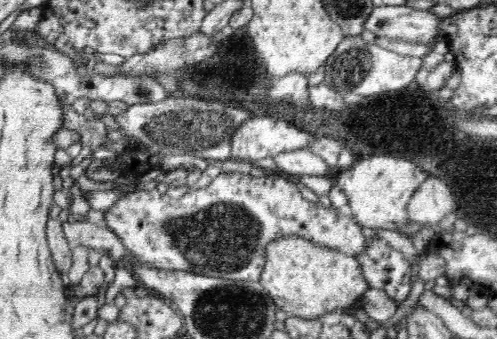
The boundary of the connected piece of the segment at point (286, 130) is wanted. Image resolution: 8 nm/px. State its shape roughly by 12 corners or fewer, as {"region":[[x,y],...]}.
{"region":[[278,116],[235,130],[230,158],[249,162],[307,150],[311,133]]}

